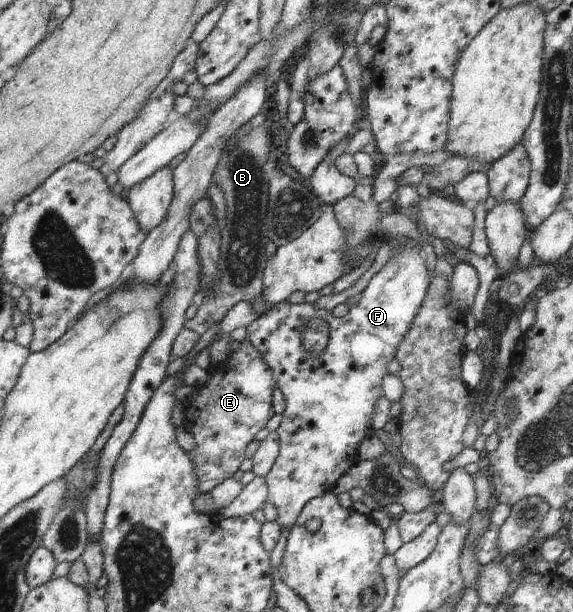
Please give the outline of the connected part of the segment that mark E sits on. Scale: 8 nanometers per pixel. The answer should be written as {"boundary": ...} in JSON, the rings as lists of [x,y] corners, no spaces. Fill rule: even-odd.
{"boundary":[[[247,337],[240,343],[241,347],[231,352],[226,360],[213,363],[206,370],[209,381],[201,386],[203,391],[199,397],[209,397],[208,406],[197,407],[197,403],[185,401],[184,426],[197,443],[195,451],[187,455],[195,465],[197,483],[203,494],[211,493],[227,479],[233,479],[233,475],[241,469],[245,461],[245,449],[275,415],[273,393],[278,387],[275,375],[263,355]]]}

